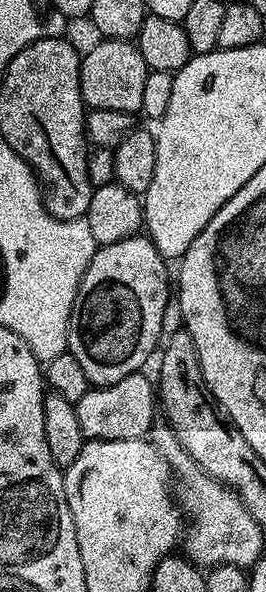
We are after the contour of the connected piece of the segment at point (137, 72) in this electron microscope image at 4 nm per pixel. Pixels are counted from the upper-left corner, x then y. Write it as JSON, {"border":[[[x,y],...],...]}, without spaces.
{"border":[[[107,38],[81,54],[81,95],[89,110],[112,108],[115,112],[136,115],[143,104],[143,87],[150,69],[139,52],[136,41]]]}

